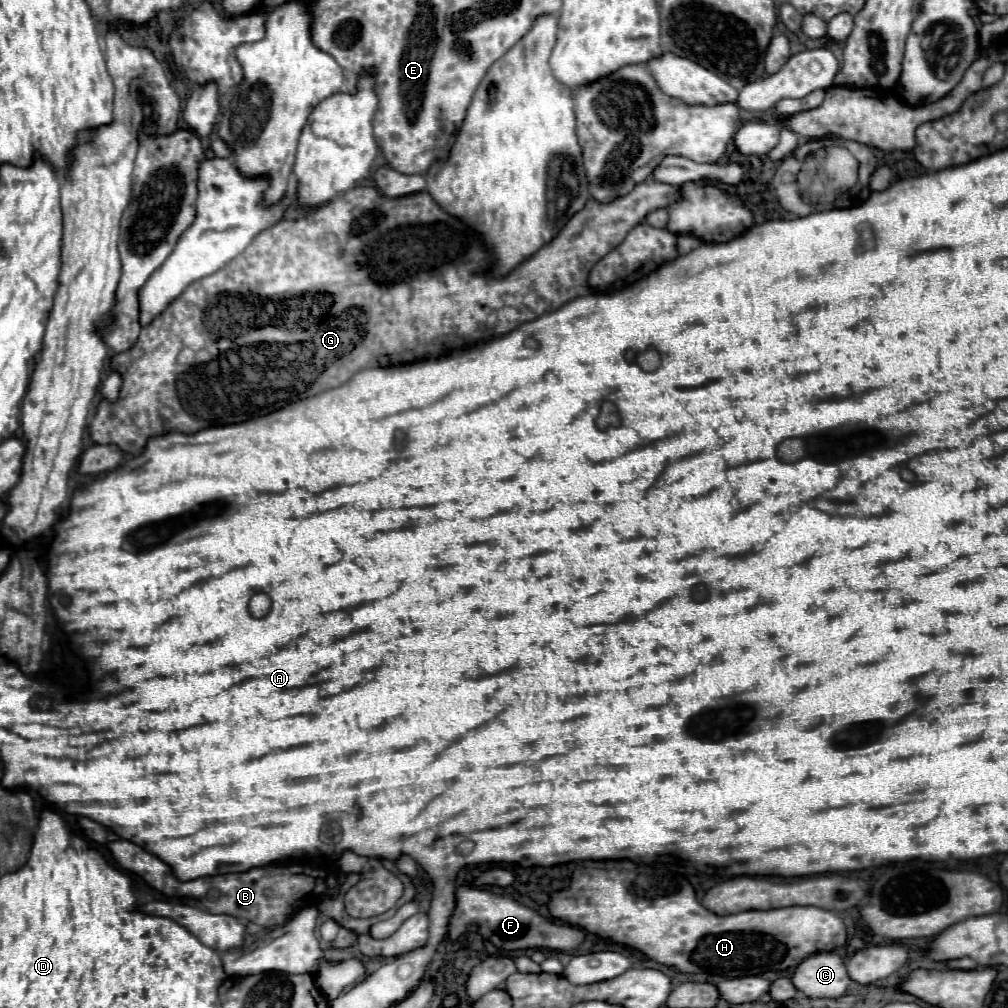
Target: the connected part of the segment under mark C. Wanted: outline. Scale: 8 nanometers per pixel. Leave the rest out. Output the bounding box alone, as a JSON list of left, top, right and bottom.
[792,952,852,998]

